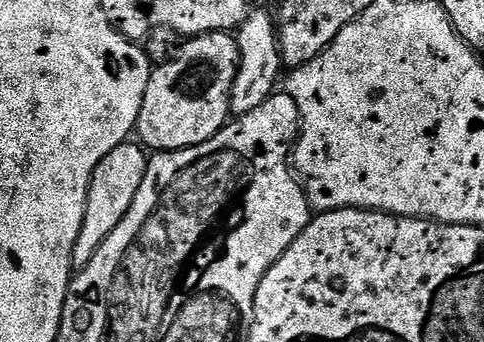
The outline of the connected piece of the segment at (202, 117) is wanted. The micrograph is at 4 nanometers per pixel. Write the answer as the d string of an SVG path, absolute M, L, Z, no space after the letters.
M215 31L197 35L181 43L184 44L177 49L173 59L165 58L153 70L146 85L146 93L142 97L142 109L138 113L135 134L139 142L152 153L181 151L194 145L202 145L219 133L230 122L232 115L230 93L234 89L236 70L240 67L240 50L236 44L235 34Z

